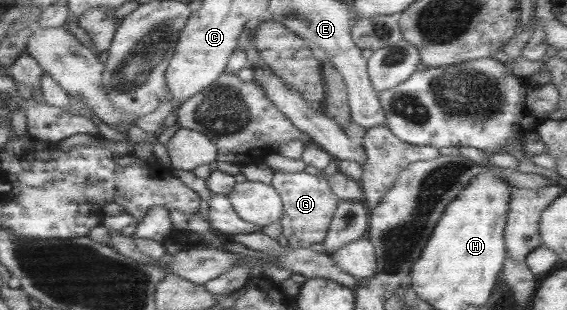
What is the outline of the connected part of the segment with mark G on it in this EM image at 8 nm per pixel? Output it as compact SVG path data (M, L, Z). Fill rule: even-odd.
M274 171L270 185L279 193L282 200L283 216L279 224L289 242L289 248L307 248L311 244L322 243L340 201L340 198L330 189L328 177L325 174L311 175L305 171L295 173Z

